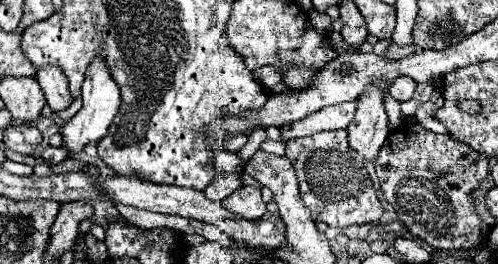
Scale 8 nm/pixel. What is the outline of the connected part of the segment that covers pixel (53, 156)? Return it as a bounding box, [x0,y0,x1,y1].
[42,145,68,163]

